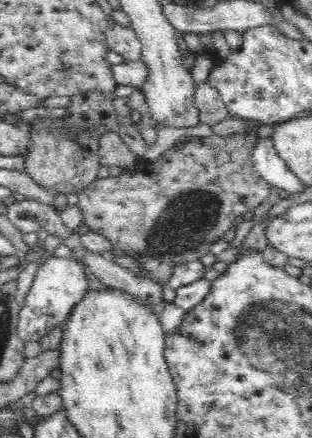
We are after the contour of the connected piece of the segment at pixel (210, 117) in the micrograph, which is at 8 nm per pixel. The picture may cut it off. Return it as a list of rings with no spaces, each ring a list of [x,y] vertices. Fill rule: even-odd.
[[[206,82],[196,86],[194,104],[200,112],[199,120],[201,124],[213,126],[213,124],[219,124],[219,122],[223,122],[225,118],[230,117],[229,109],[221,100],[216,88],[213,88]]]

